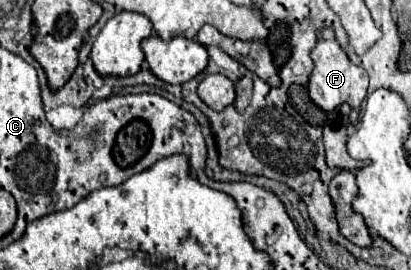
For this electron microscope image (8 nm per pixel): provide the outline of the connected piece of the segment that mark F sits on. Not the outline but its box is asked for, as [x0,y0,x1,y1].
[309,29,367,123]

